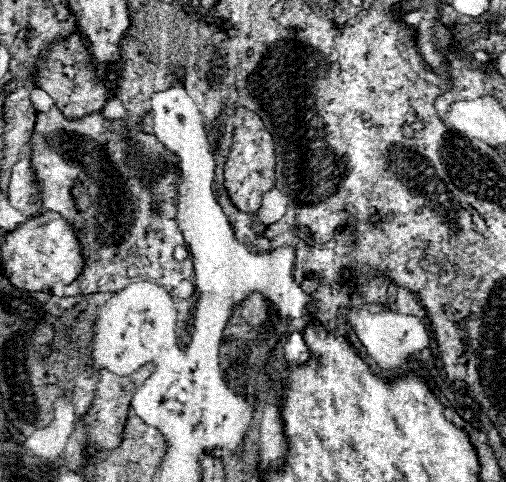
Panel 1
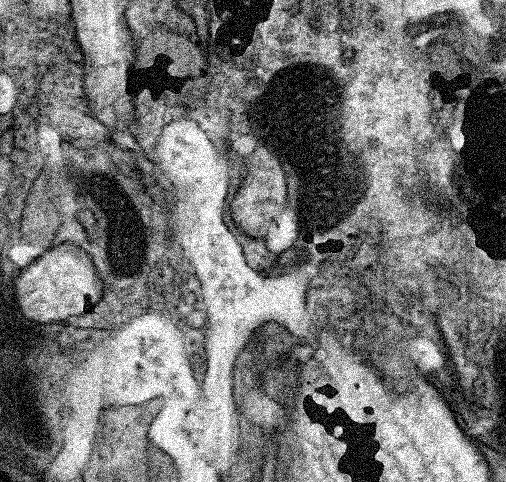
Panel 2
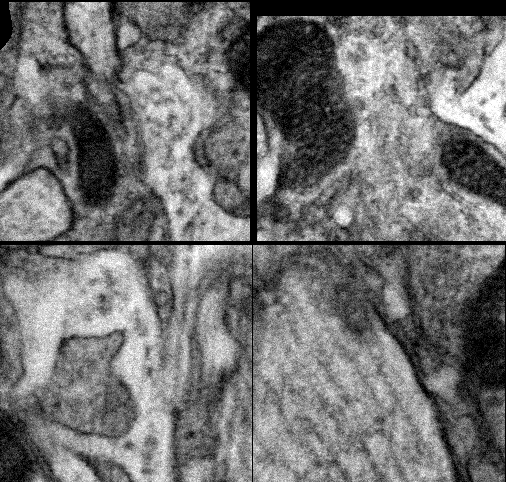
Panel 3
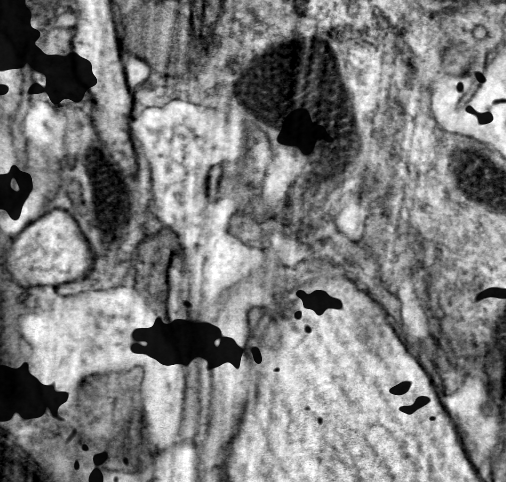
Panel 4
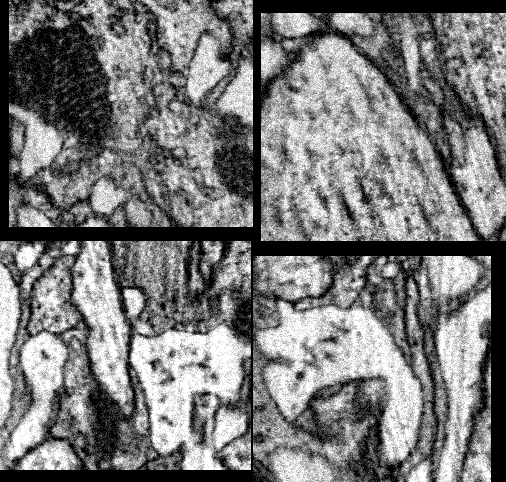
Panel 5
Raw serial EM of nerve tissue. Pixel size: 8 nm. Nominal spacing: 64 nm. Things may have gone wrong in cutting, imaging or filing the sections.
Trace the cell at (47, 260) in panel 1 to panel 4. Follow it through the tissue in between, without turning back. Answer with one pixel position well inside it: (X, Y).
(51, 251)

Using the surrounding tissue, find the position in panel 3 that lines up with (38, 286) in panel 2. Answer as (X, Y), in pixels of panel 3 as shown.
(7, 211)

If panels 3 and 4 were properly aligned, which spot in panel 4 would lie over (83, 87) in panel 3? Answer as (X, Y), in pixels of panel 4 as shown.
(95, 126)

